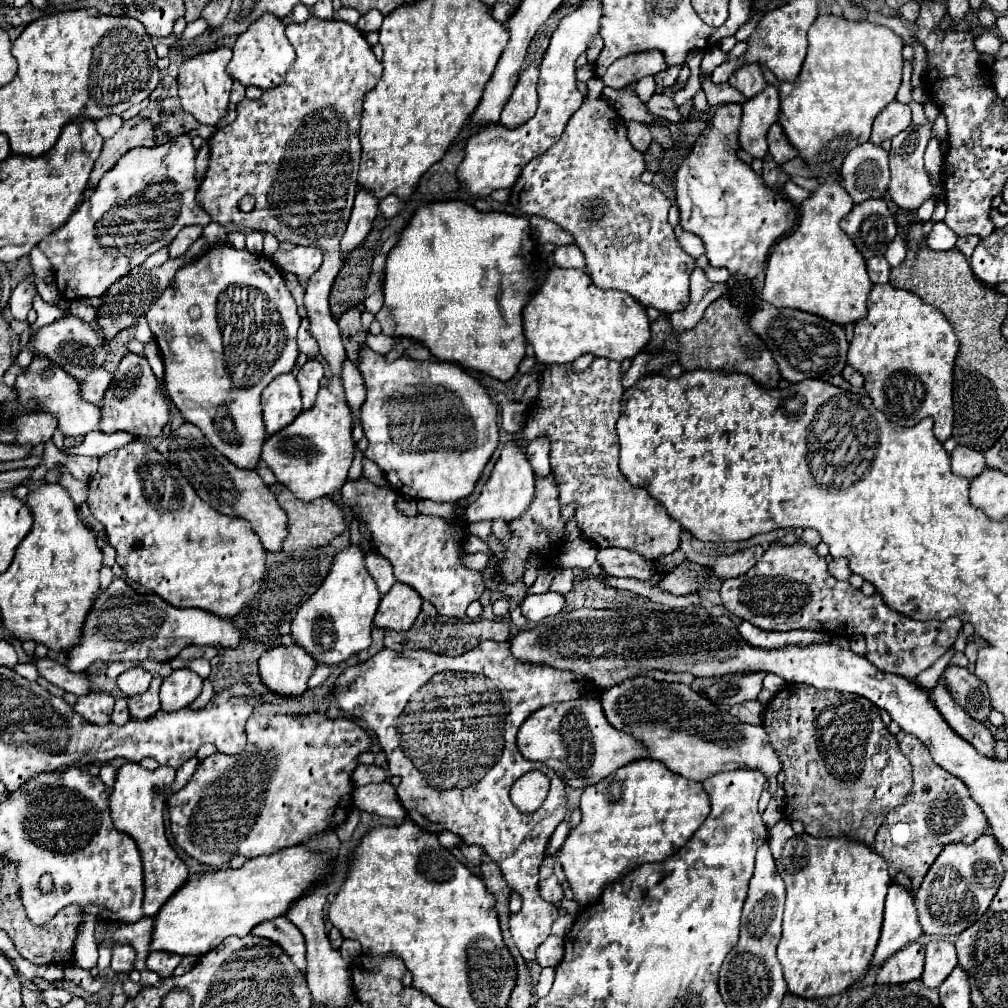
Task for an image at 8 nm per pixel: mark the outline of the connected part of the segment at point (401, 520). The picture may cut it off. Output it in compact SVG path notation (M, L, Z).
M366 478L356 482L346 482L340 490L340 498L346 508L354 516L360 516L360 522L370 530L372 548L384 556L392 568L394 578L402 584L412 586L424 600L432 602L442 616L464 618L466 608L470 602L478 600L480 594L486 590L482 572L470 570L462 566L462 542L468 534L464 534L466 524L448 524L442 518L418 514L414 518L404 516L396 508L396 492L390 486L378 488Z

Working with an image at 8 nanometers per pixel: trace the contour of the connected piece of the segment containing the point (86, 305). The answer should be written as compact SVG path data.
M85 298L71 301L70 314L90 323L95 323L97 320L97 309Z

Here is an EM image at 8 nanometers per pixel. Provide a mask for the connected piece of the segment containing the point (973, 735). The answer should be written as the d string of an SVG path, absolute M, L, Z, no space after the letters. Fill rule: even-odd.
M936 684L934 690L928 692L928 698L934 702L934 706L942 714L942 718L948 722L948 726L958 736L962 736L966 742L970 742L980 754L994 756L994 742L996 740L990 734L990 730L986 728L986 724L976 722L960 706L956 706L954 698L948 694L944 684Z

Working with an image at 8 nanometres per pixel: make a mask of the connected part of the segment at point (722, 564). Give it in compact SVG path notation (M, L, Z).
M750 546L750 548L742 550L742 552L716 558L710 570L712 570L712 574L714 574L718 580L738 578L738 576L746 574L746 572L760 560L762 554L764 554L762 546Z

